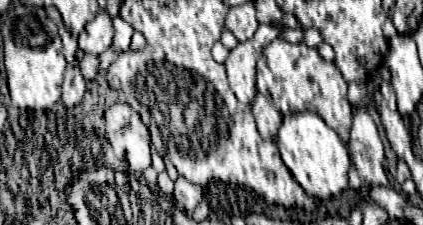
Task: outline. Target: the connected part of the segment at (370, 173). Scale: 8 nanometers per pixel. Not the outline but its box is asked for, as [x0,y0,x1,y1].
[349,108,389,187]

